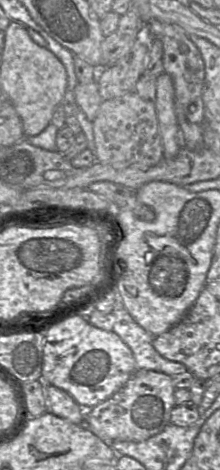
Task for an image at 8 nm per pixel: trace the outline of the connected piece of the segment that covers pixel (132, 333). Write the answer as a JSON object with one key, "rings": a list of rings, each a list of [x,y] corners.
{"rings":[[[116,302],[116,309],[112,313],[115,316],[112,331],[131,349],[136,362],[136,370],[151,370],[168,376],[187,371],[183,364],[165,359],[154,349],[155,336],[144,330],[132,318],[122,302]]]}

